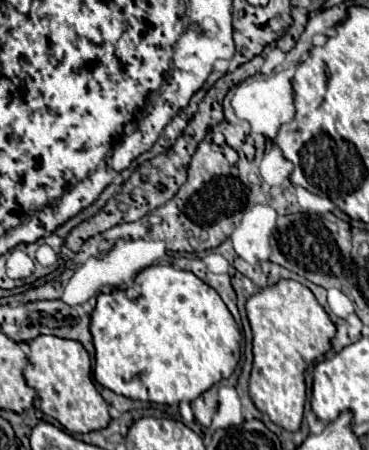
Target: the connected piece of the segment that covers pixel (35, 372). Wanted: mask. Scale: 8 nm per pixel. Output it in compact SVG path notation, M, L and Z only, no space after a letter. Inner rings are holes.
M39 335L29 341L29 349L29 367L25 367L23 375L27 385L37 391L39 409L71 433L89 433L107 427L111 419L107 403L91 383L91 359L83 345L73 339Z

